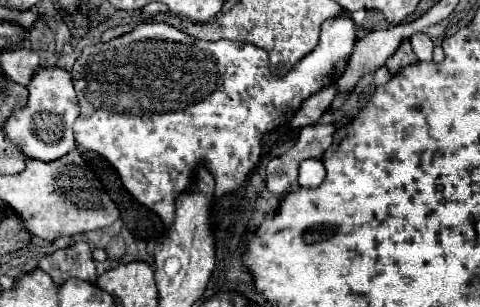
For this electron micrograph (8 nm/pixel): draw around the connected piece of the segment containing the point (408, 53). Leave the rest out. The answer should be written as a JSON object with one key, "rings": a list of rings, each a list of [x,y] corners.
{"rings":[[[403,40],[403,44],[399,46],[399,50],[387,60],[385,66],[389,68],[391,74],[397,74],[401,68],[405,68],[405,66],[409,66],[413,62],[417,62],[417,56],[413,54],[413,50],[409,46],[409,40]]]}

